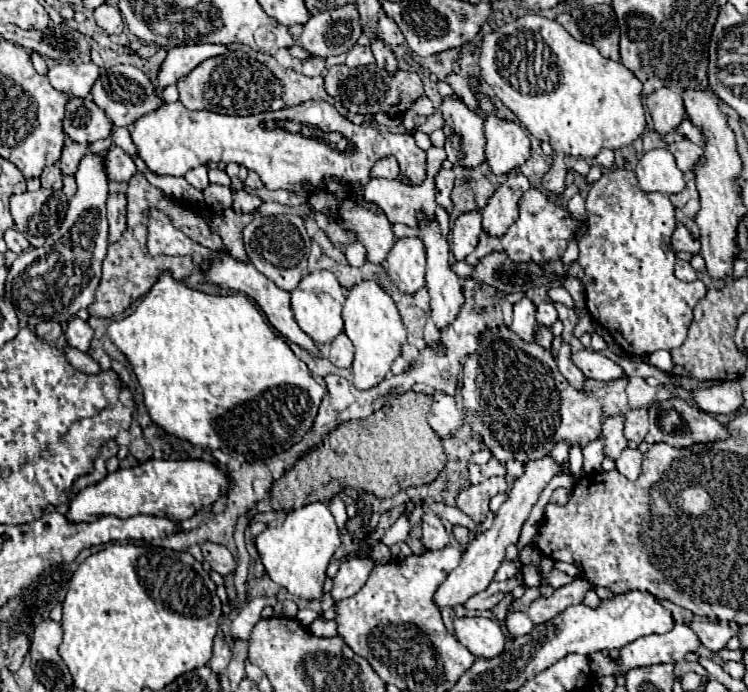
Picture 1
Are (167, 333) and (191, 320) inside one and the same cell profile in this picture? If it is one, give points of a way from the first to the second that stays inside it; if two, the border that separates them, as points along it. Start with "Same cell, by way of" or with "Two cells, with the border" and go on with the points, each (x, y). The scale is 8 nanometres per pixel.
Same cell, by way of (178, 323)

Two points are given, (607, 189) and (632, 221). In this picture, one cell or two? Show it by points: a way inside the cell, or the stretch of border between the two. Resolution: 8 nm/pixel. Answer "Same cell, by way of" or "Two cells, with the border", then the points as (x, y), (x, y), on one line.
Same cell, by way of (636, 210), (633, 220)

